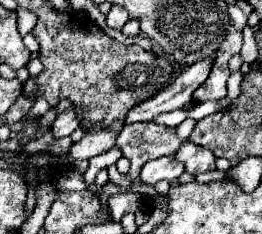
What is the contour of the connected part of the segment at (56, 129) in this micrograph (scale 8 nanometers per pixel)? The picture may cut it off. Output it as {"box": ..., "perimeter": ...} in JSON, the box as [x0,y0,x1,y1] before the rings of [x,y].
{"box":[51,109,79,139],"perimeter":[[[67,109],[65,113],[57,115],[57,119],[55,119],[53,127],[51,127],[51,133],[53,133],[53,137],[57,137],[57,139],[59,139],[59,137],[69,137],[77,127],[79,127],[79,119],[77,119],[75,111],[73,111],[73,109]]]}

